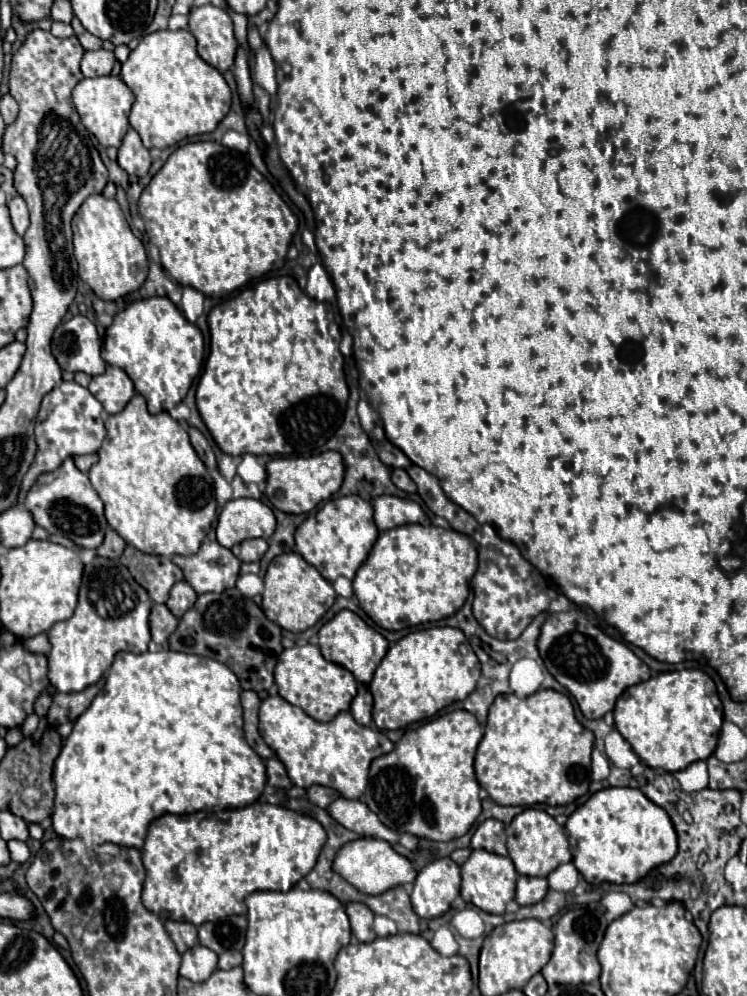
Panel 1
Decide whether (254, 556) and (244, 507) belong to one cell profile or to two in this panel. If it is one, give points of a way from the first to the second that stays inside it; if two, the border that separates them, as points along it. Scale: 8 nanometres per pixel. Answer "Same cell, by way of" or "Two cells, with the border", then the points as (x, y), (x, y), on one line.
Two cells, with the border (231, 549), (233, 546), (235, 546), (235, 544), (240, 544), (245, 540), (262, 538), (263, 540), (268, 541)

